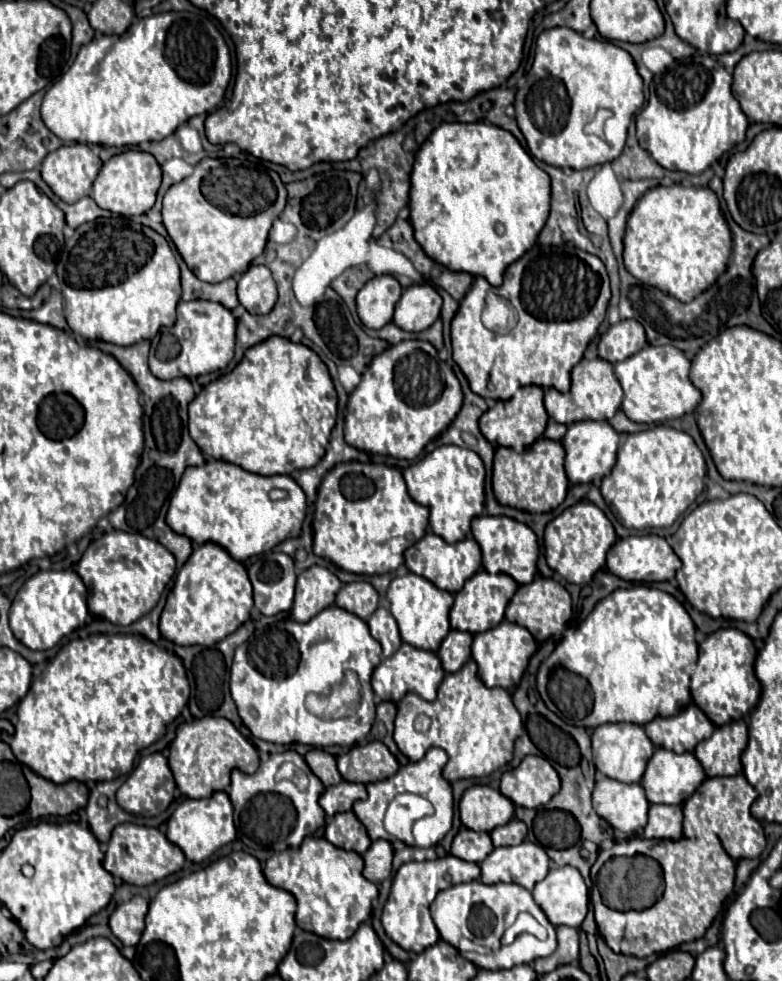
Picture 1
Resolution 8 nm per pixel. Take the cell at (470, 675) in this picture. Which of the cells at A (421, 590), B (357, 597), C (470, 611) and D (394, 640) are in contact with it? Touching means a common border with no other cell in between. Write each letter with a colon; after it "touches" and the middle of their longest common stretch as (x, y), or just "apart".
A: apart
B: apart
C: apart
D: apart

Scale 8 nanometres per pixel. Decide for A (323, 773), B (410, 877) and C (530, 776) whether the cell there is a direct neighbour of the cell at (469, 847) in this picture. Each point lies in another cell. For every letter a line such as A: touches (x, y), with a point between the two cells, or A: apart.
A: apart
B: touches (463, 858)
C: apart

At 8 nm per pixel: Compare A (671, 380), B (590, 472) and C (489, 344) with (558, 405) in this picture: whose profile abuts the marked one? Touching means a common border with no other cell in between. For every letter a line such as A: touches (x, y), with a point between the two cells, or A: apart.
A: touches (619, 384)
B: touches (587, 419)
C: touches (570, 380)

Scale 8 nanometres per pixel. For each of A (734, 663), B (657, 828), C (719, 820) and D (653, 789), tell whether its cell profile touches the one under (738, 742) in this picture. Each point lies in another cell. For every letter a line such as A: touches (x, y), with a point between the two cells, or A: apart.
A: touches (730, 722)
B: apart
C: touches (724, 775)
D: touches (700, 763)

